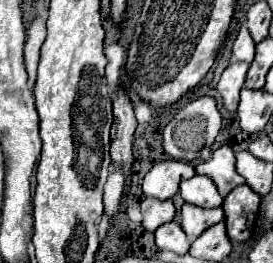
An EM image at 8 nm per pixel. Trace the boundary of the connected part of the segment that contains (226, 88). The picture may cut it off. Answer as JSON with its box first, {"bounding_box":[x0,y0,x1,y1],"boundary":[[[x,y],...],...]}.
{"bounding_box":[217,62,249,112],"boundary":[[[233,62],[221,74],[221,80],[217,84],[217,92],[221,94],[223,106],[229,112],[237,112],[237,106],[239,106],[239,90],[243,88],[247,68],[249,68],[249,64],[245,64],[245,62]]]}

